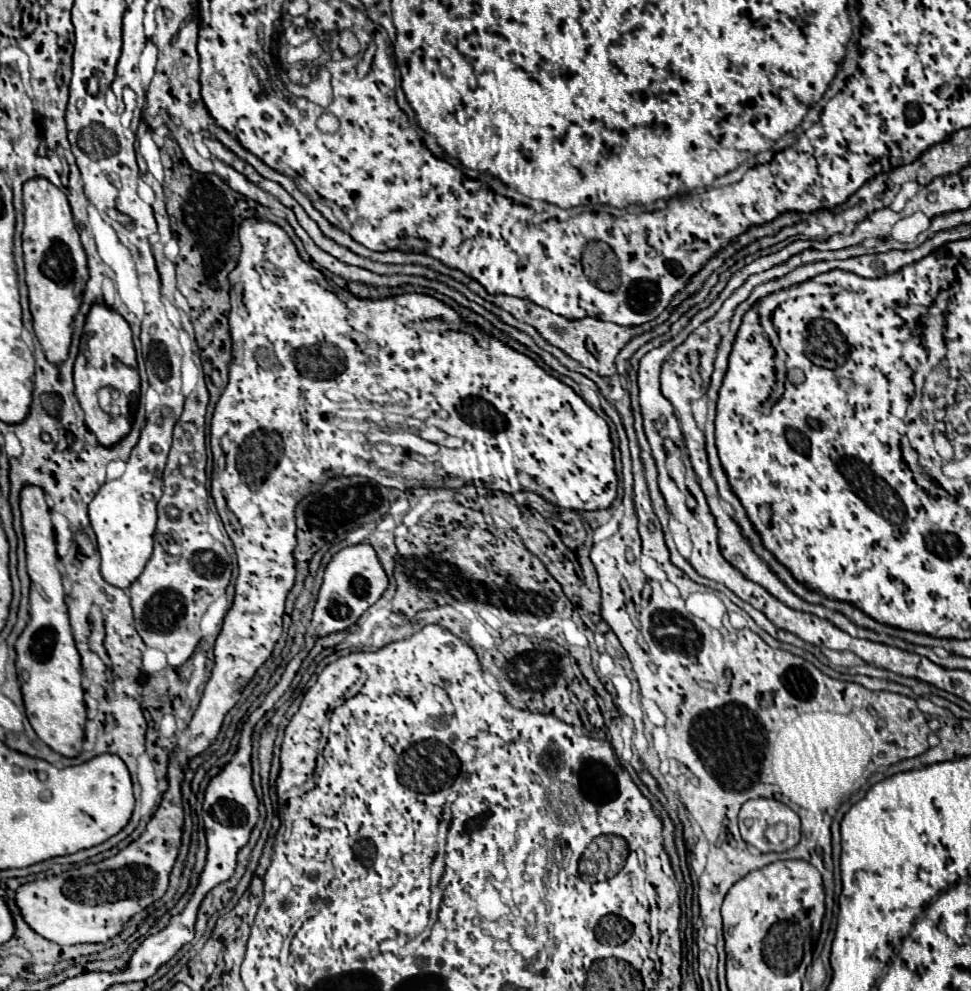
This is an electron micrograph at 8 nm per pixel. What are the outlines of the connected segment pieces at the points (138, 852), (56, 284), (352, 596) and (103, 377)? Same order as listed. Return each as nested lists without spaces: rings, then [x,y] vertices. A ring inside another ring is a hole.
[[[167,773],[169,787],[163,793],[161,805],[147,823],[147,829],[117,855],[49,879],[35,879],[21,885],[15,893],[15,903],[25,923],[41,937],[59,945],[103,943],[119,935],[123,923],[135,913],[161,899],[167,891],[169,873],[181,847],[181,779],[183,773]]]
[[[43,177],[29,179],[23,185],[23,205],[25,229],[22,232],[22,250],[33,329],[47,359],[51,363],[61,363],[69,355],[71,323],[73,315],[79,311],[83,285],[87,283],[87,255],[83,253],[69,201],[59,187]]]
[[[361,543],[361,545],[353,545],[353,547],[345,547],[337,551],[325,567],[323,585],[317,595],[317,605],[313,609],[313,617],[305,633],[305,653],[315,645],[319,637],[351,627],[361,617],[361,613],[383,595],[383,591],[387,589],[387,583],[389,583],[387,575],[371,545]]]
[[[103,301],[93,303],[91,311],[85,317],[85,327],[83,327],[83,337],[79,345],[79,355],[75,359],[73,379],[75,379],[75,395],[85,413],[85,425],[95,433],[101,445],[105,447],[115,445],[115,441],[123,439],[129,433],[131,417],[129,415],[111,417],[103,413],[97,403],[97,391],[101,387],[113,387],[117,391],[123,391],[129,397],[131,407],[135,407],[135,401],[139,399],[139,371],[137,371],[137,359],[135,359],[135,347],[131,339],[129,323]]]

